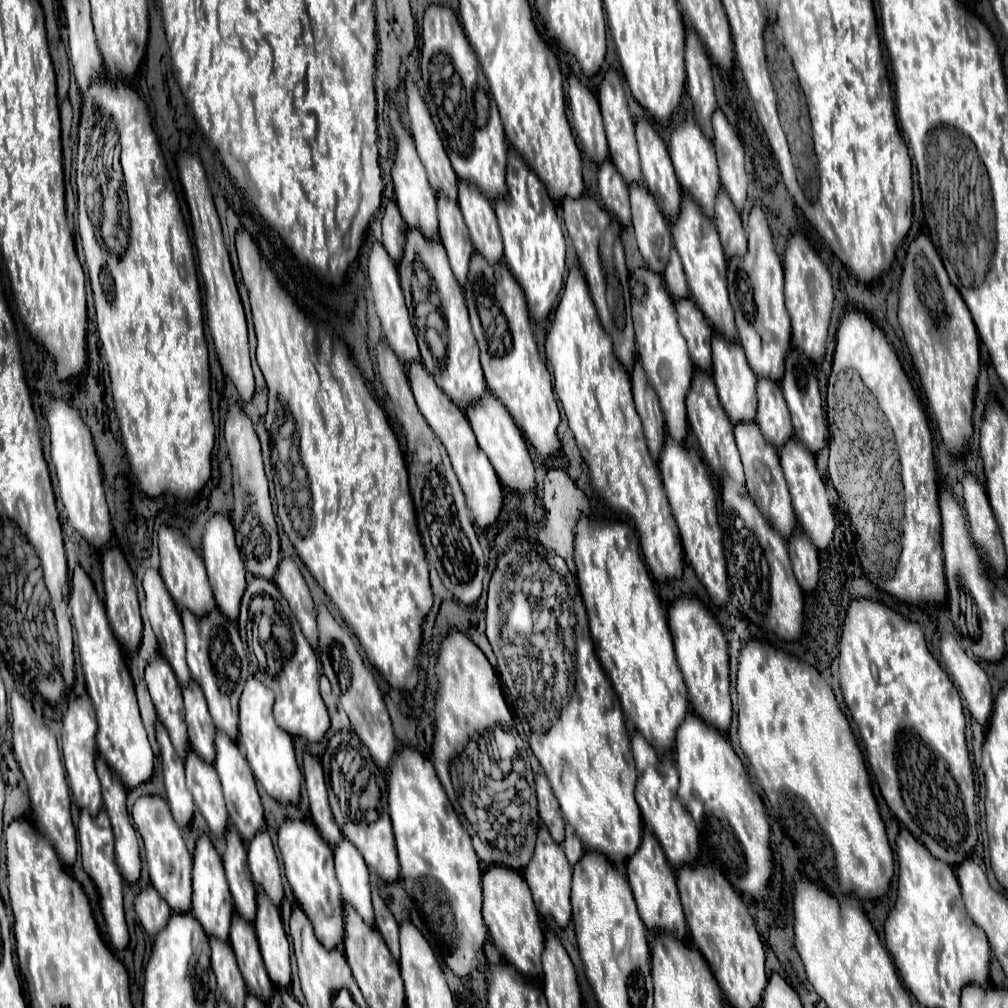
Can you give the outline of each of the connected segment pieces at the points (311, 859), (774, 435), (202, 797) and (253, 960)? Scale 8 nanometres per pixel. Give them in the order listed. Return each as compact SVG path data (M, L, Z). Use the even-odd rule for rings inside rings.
M284 820L278 830L278 848L284 860L286 878L292 886L292 892L304 912L308 914L310 922L314 924L318 940L328 948L338 948L344 936L344 922L342 922L342 896L340 886L336 882L334 872L334 854L328 842L320 838L316 826L308 820Z
M758 378L758 414L756 422L764 434L764 438L780 448L788 438L792 438L792 420L790 410L784 400L784 394L778 382L770 378Z
M192 748L186 756L186 784L194 796L194 802L202 816L206 818L212 836L224 836L228 824L228 812L224 804L224 794L216 768L204 762Z
M234 914L232 928L230 928L230 944L236 954L240 972L246 980L246 986L252 994L256 994L260 1000L268 1002L272 996L272 982L268 978L268 972L264 968L264 960L260 954L260 946L256 940L254 926L246 922L240 914Z

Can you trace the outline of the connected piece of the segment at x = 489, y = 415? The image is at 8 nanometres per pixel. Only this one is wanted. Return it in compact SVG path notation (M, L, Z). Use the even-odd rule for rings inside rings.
M486 392L484 398L470 404L464 412L466 412L468 422L470 422L476 438L478 438L480 448L490 458L500 482L504 486L510 486L516 492L522 492L522 494L528 492L528 490L534 490L534 486L536 486L536 482L534 482L534 464L532 464L532 458L528 454L526 440L522 436L522 432L518 430L518 426L514 424L514 420L512 420L510 412L506 410L506 406L492 392Z

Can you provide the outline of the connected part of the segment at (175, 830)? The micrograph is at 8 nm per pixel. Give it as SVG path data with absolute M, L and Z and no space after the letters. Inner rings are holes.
M140 796L132 808L132 818L144 842L152 886L174 912L188 912L192 906L192 856L186 848L180 826L172 818L168 802L160 796Z

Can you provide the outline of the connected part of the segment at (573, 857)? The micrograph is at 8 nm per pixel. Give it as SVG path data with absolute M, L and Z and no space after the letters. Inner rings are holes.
M566 826L566 840L564 840L564 852L566 852L566 858L570 862L570 866L574 866L582 854L584 854L584 846L580 842L580 838L576 836L576 832L572 830L572 826Z

